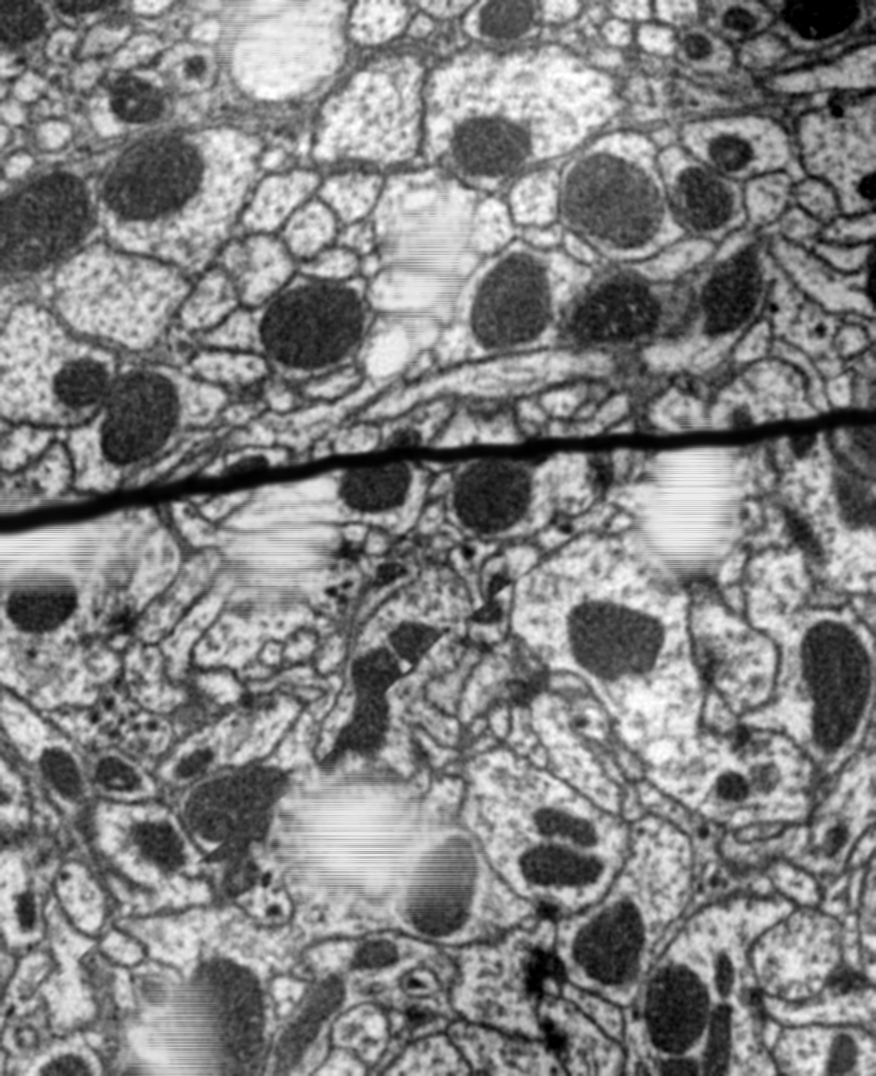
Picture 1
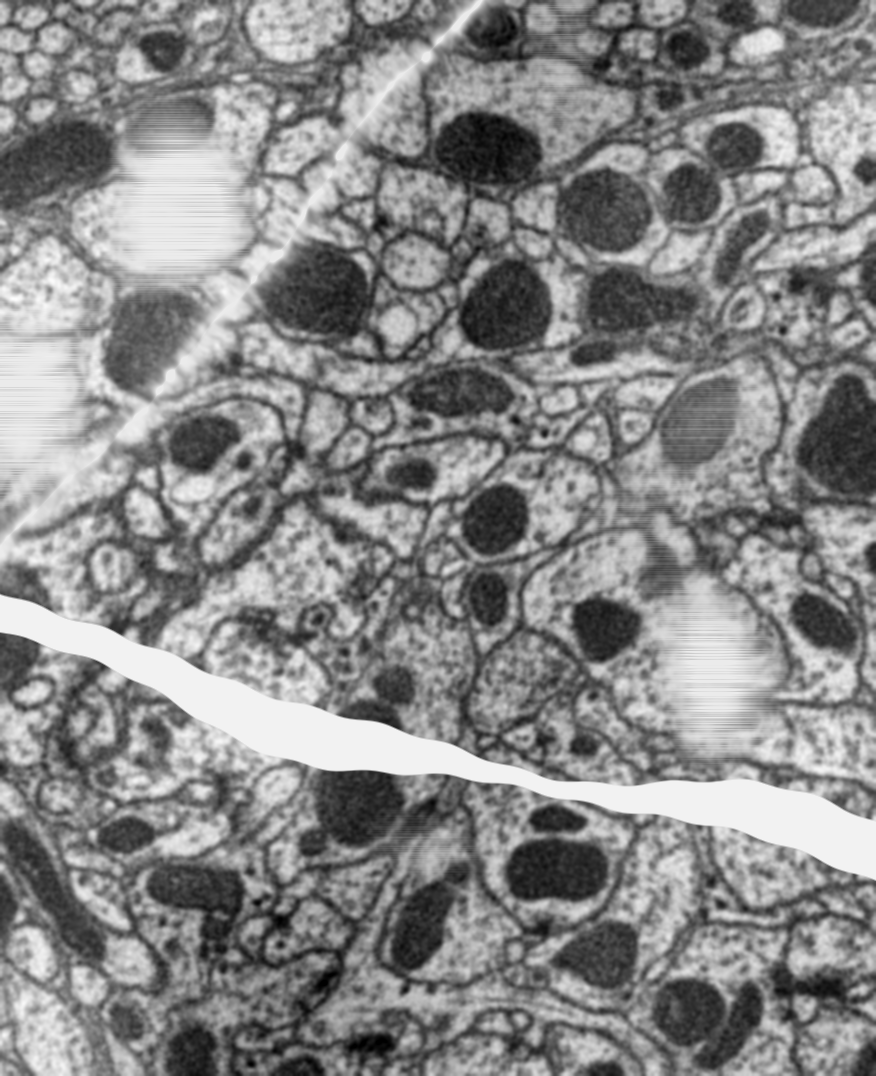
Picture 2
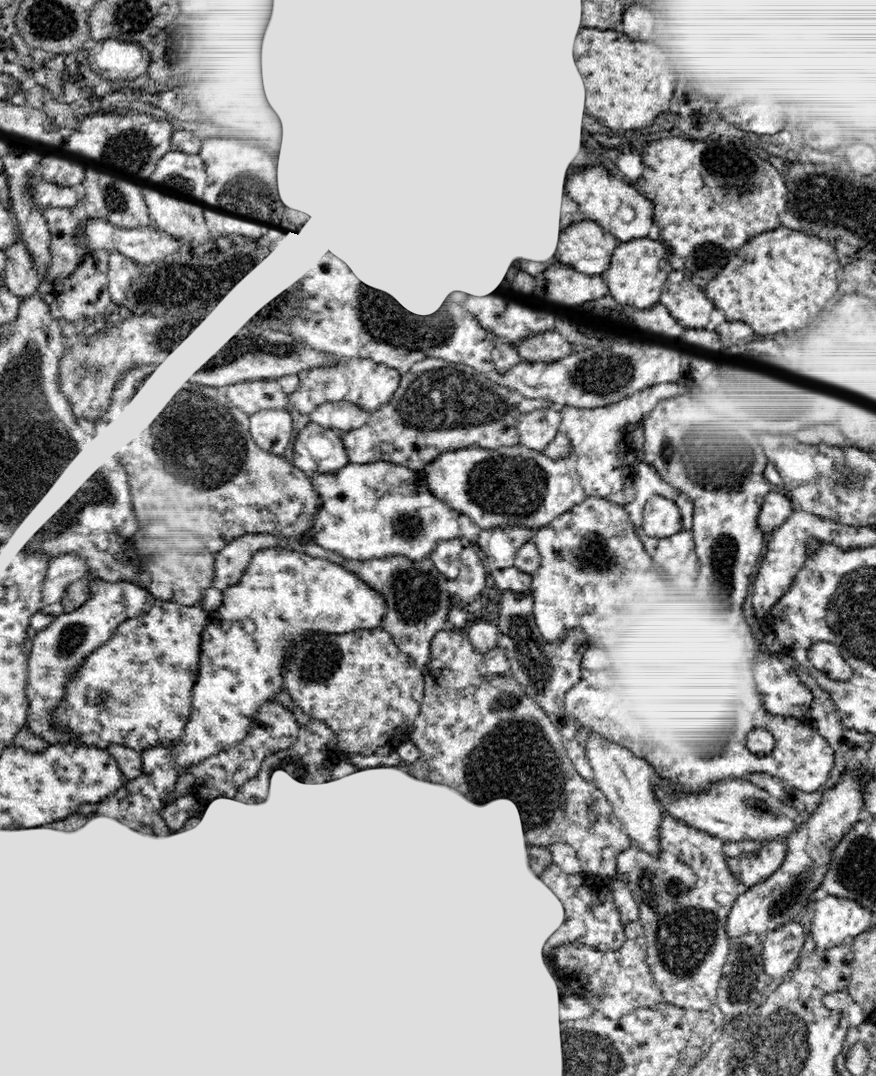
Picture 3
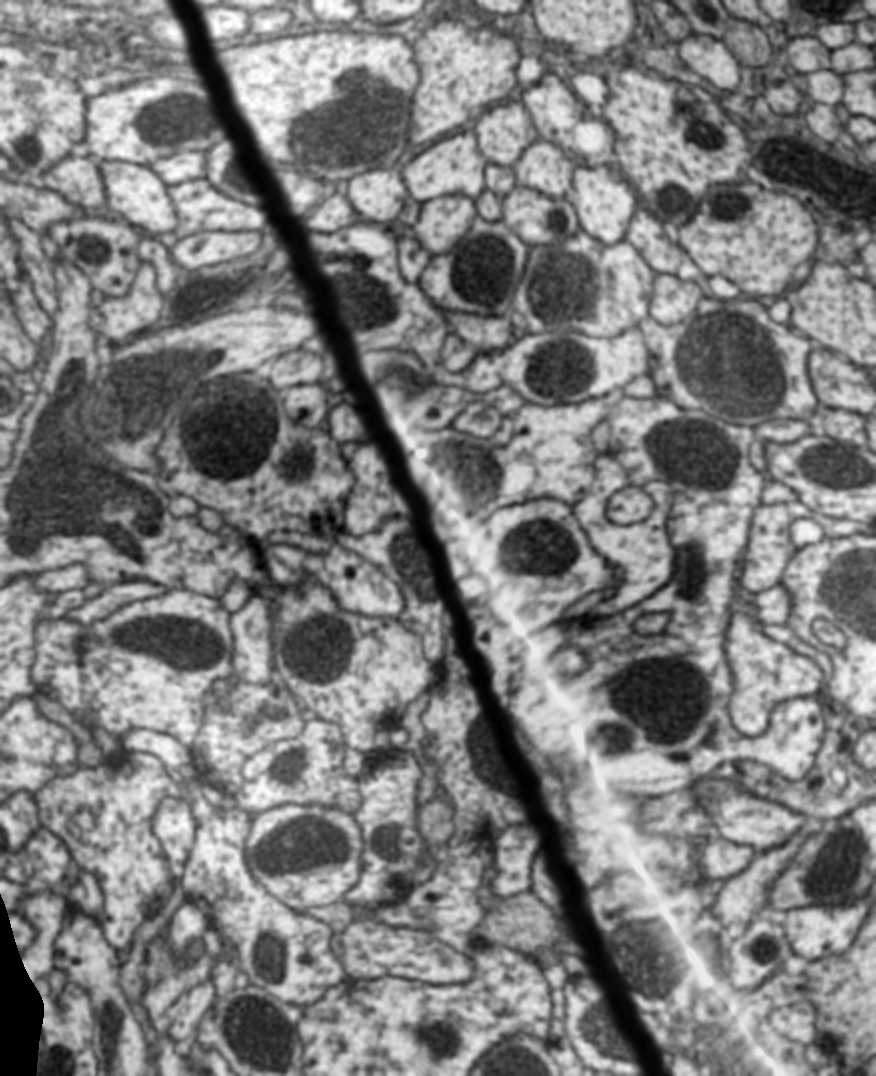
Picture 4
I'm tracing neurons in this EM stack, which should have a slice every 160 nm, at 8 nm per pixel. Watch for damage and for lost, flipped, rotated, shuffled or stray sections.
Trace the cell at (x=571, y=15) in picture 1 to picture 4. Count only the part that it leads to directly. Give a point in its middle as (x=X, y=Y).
(x=331, y=5)

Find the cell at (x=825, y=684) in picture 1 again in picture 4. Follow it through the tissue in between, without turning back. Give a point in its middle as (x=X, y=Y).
(x=98, y=607)

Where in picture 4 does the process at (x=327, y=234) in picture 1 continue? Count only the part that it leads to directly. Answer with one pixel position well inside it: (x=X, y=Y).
(x=544, y=168)

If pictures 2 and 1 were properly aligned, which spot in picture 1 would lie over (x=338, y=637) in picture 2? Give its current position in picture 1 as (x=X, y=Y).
(x=339, y=594)

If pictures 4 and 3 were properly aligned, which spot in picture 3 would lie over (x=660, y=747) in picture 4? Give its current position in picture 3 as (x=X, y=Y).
(x=699, y=767)

